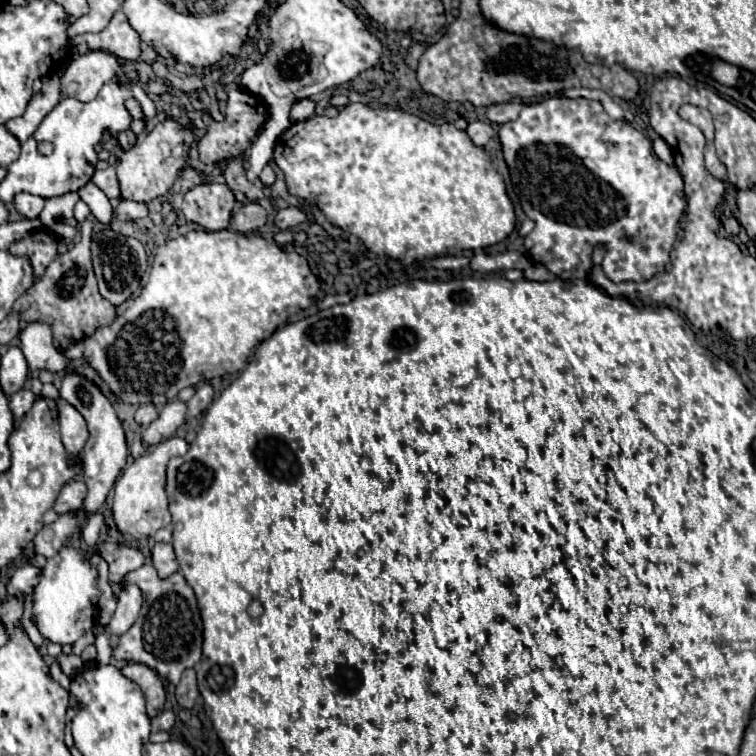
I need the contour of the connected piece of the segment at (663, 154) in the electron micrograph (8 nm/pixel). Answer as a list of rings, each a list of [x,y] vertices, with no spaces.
[[[655,136],[653,138],[653,150],[655,150],[655,154],[665,162],[665,164],[673,164],[673,154],[671,154],[671,148],[667,146],[667,142],[661,138],[661,136]]]

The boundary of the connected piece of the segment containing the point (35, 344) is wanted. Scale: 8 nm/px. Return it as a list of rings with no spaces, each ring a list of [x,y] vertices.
[[[29,322],[19,334],[19,344],[31,370],[43,370],[43,368],[49,372],[65,370],[67,358],[53,346],[53,332],[49,324]]]

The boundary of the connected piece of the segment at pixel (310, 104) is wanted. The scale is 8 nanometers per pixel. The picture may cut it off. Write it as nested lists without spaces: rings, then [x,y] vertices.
[[[299,100],[297,104],[293,104],[291,120],[293,120],[293,122],[307,120],[307,118],[313,116],[313,110],[315,110],[315,102],[313,102],[313,100]]]

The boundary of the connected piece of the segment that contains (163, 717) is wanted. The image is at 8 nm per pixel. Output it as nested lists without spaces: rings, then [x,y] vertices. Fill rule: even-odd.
[[[163,710],[161,714],[151,719],[151,733],[170,731],[175,724],[175,714],[171,710]]]

